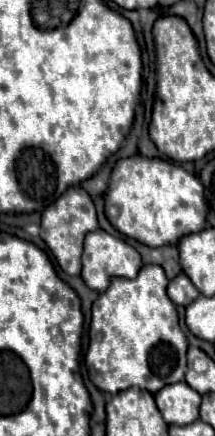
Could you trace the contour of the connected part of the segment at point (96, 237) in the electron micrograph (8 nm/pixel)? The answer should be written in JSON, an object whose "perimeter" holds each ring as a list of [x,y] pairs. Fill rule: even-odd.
{"perimeter":[[[95,229],[85,237],[81,277],[93,291],[103,293],[111,277],[135,279],[141,269],[139,253],[119,237]]]}

